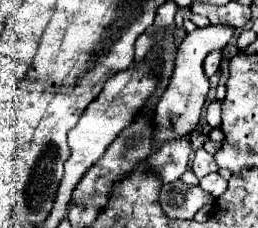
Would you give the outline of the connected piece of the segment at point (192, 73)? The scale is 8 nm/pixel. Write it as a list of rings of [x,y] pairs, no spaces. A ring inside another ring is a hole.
[[[210,24],[206,28],[196,28],[194,32],[188,32],[186,38],[180,42],[178,56],[176,56],[176,70],[170,78],[170,84],[168,84],[164,96],[158,102],[156,114],[154,114],[154,120],[158,126],[154,140],[158,144],[164,144],[166,140],[170,140],[174,136],[190,134],[196,128],[204,100],[206,100],[206,94],[210,90],[210,82],[202,70],[204,56],[208,56],[212,50],[222,50],[224,46],[228,46],[230,40],[234,38],[234,32],[236,30],[228,24]]]

